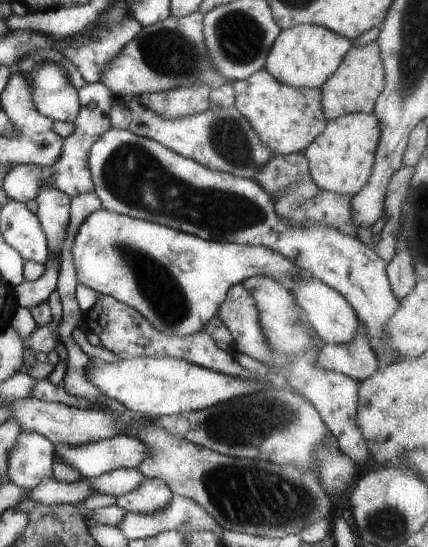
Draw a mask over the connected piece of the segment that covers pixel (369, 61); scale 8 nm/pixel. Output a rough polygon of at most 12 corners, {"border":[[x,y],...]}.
{"border":[[376,40],[351,46],[320,87],[323,117],[372,112],[385,83]]}

